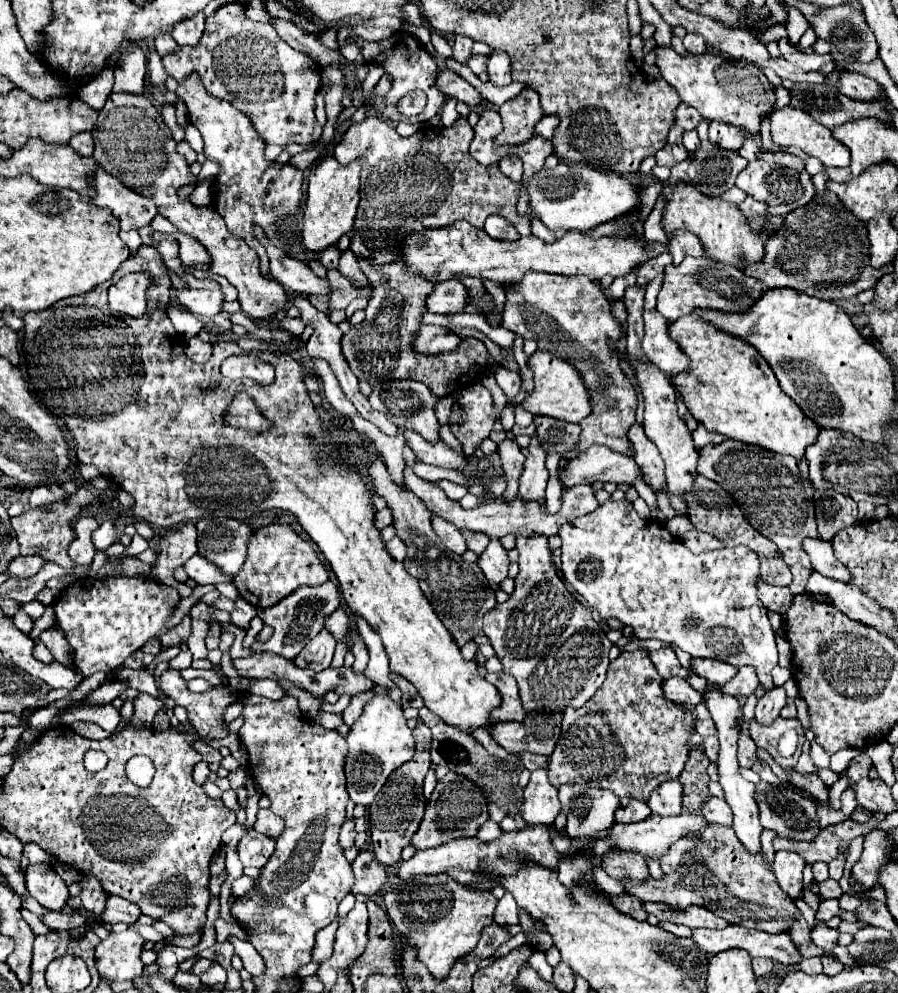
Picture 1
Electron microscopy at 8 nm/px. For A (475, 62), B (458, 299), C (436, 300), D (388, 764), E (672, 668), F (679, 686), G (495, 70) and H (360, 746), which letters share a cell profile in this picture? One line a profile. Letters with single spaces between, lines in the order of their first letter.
A
B C
D H
E
F
G

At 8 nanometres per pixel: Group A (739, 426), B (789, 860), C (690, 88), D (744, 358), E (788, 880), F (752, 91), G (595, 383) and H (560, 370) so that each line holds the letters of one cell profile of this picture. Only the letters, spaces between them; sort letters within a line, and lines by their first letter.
A D
B E
C F
G
H

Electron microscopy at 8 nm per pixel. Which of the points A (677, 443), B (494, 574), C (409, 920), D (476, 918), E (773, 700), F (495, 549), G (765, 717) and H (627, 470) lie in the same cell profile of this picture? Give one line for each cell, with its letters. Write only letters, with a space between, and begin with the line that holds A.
A
B F
C D
E G
H

